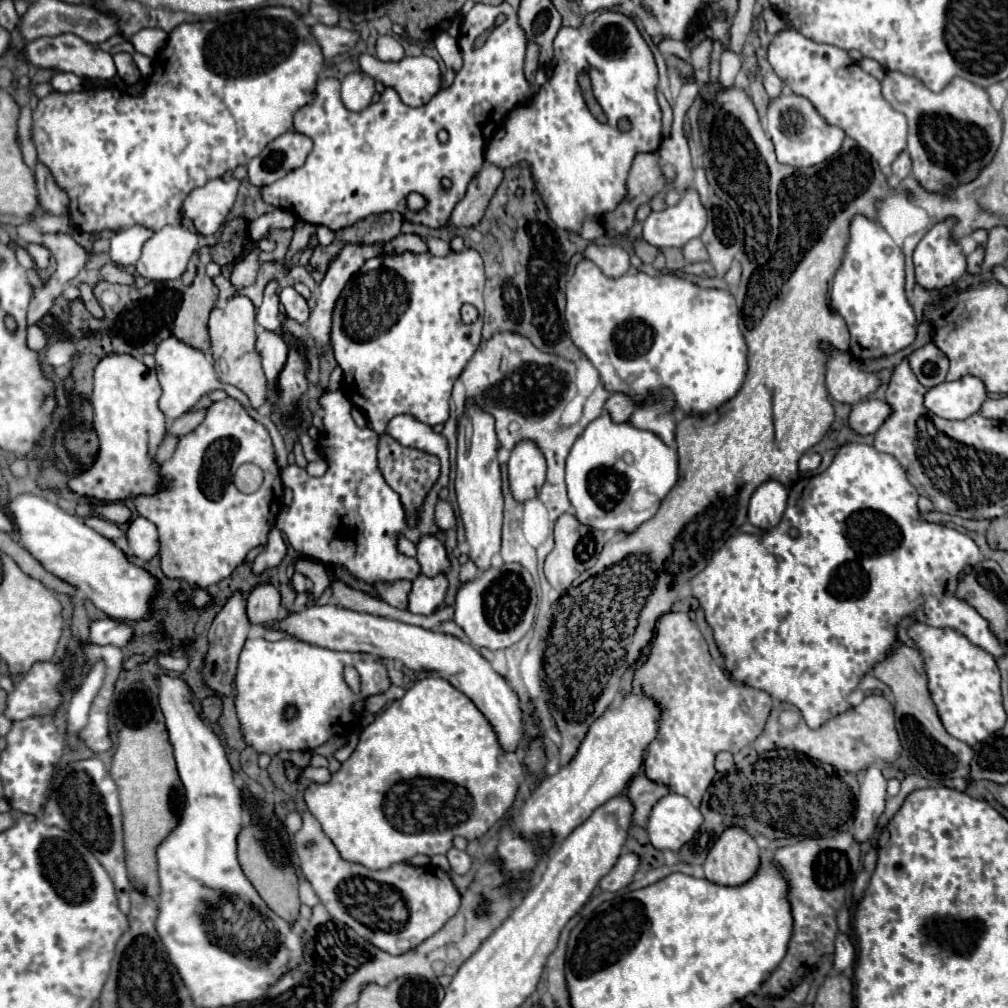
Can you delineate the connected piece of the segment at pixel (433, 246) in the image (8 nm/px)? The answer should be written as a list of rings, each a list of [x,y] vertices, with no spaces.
[[[426,237],[426,241],[428,241],[428,249],[430,249],[432,255],[440,255],[440,257],[444,257],[444,255],[450,255],[450,253],[452,253],[450,245],[448,245],[446,241],[438,239],[438,237]]]

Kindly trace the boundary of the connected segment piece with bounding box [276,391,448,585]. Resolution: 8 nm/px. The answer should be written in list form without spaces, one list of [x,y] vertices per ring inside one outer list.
[[[342,391],[324,393],[320,399],[324,407],[324,427],[328,439],[322,441],[322,455],[330,463],[330,469],[324,477],[310,477],[306,485],[286,485],[294,491],[292,503],[278,515],[276,527],[288,537],[290,545],[304,557],[318,559],[322,563],[340,563],[354,577],[374,585],[378,581],[398,581],[398,579],[416,579],[420,565],[416,559],[398,553],[396,533],[404,533],[414,543],[422,535],[434,535],[438,531],[434,523],[434,505],[438,501],[438,491],[448,485],[448,447],[446,439],[440,433],[434,433],[430,425],[420,423],[412,415],[394,417],[386,435],[402,443],[404,447],[416,447],[424,453],[436,455],[440,459],[440,479],[428,491],[424,499],[422,513],[414,527],[408,527],[406,515],[402,511],[400,495],[388,487],[378,469],[378,433],[372,429],[360,429],[350,415],[350,401]]]

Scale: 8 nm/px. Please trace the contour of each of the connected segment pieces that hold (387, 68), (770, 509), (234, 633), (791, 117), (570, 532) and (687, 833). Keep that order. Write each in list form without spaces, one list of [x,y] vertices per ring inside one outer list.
[[[360,53],[358,57],[358,65],[360,65],[360,71],[370,75],[372,79],[378,79],[382,81],[386,87],[392,87],[398,91],[400,99],[410,105],[410,107],[422,107],[426,105],[438,91],[440,91],[440,85],[442,85],[442,75],[440,75],[440,67],[438,63],[428,57],[428,55],[418,55],[418,57],[404,57],[402,61],[398,63],[384,63],[384,61],[378,61],[376,57],[368,55],[368,53]]]
[[[778,481],[760,485],[748,505],[748,521],[762,529],[772,529],[780,523],[786,509],[788,491]]]
[[[236,591],[228,599],[228,603],[222,607],[222,611],[216,615],[216,619],[212,621],[212,627],[208,631],[208,651],[206,651],[204,665],[202,665],[204,685],[210,687],[218,697],[232,695],[232,681],[236,677],[236,663],[238,663],[238,655],[242,651],[242,645],[246,641],[248,629],[250,629],[250,621],[246,617],[246,603],[242,599],[242,593]]]
[[[782,95],[772,101],[768,109],[766,131],[772,137],[778,161],[792,167],[812,167],[830,159],[842,147],[842,141],[846,137],[840,127],[830,125],[816,111],[816,107],[800,95]]]
[[[564,513],[560,515],[560,519],[556,521],[556,547],[554,551],[546,557],[546,563],[544,563],[544,573],[546,573],[546,579],[550,581],[550,585],[558,591],[558,593],[564,593],[570,583],[580,575],[584,573],[586,569],[590,569],[602,547],[604,547],[604,541],[606,541],[606,535],[604,531],[596,531],[596,529],[590,529],[590,527],[584,527],[572,513]]]
[[[668,793],[652,807],[648,835],[656,849],[678,851],[694,837],[700,823],[700,811],[684,795]]]

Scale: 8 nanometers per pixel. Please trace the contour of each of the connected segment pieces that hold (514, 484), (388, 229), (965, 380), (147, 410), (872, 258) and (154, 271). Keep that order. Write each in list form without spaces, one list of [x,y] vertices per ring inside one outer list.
[[[522,441],[512,449],[508,479],[510,491],[518,503],[538,497],[546,479],[546,463],[542,451],[532,441]]]
[[[398,213],[370,215],[352,227],[337,231],[336,236],[346,243],[384,245],[400,233],[400,225],[402,225],[402,215],[398,215]]]
[[[964,375],[958,381],[946,381],[926,393],[924,405],[944,419],[966,419],[978,413],[980,405],[988,399],[982,379]]]
[[[106,355],[94,369],[94,429],[100,439],[100,451],[94,465],[70,479],[70,487],[86,497],[102,501],[130,499],[140,493],[154,493],[162,479],[152,451],[166,435],[166,417],[158,409],[160,385],[156,373],[132,355]]]
[[[854,215],[848,227],[848,243],[844,259],[834,275],[830,291],[830,307],[840,313],[850,329],[850,353],[856,359],[876,359],[912,345],[916,337],[916,315],[904,293],[904,253],[886,233],[886,229],[866,215]]]
[[[164,225],[144,243],[136,271],[146,281],[178,279],[186,271],[188,259],[194,251],[198,251],[196,233],[182,225]]]

